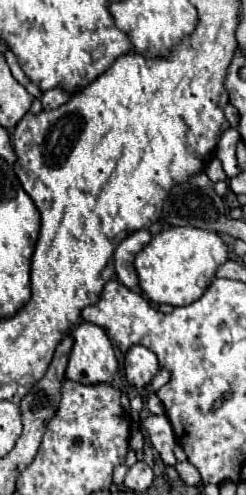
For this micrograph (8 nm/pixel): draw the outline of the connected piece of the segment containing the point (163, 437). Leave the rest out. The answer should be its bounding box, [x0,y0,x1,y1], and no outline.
[144,414,176,466]

